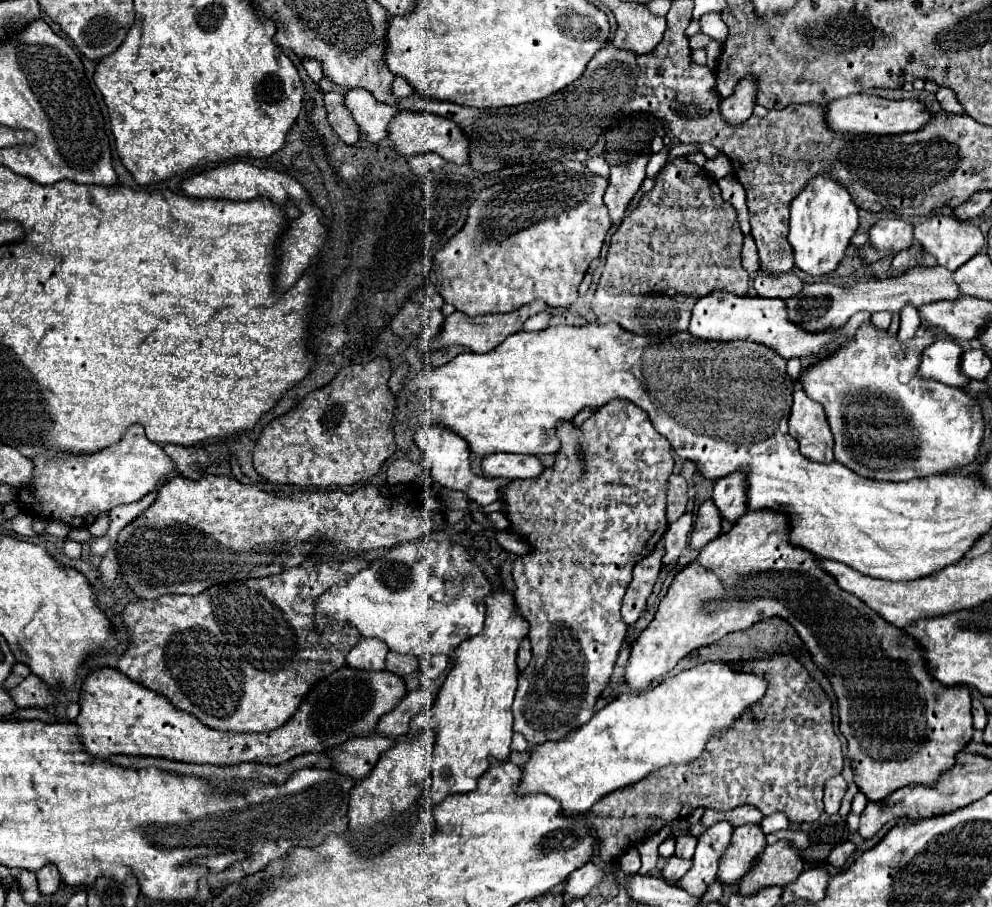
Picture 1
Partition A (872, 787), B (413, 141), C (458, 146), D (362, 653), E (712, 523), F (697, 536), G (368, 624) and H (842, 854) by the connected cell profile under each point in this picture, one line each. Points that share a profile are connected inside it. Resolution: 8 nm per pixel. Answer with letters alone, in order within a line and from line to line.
A
B C
D
E F
G
H

